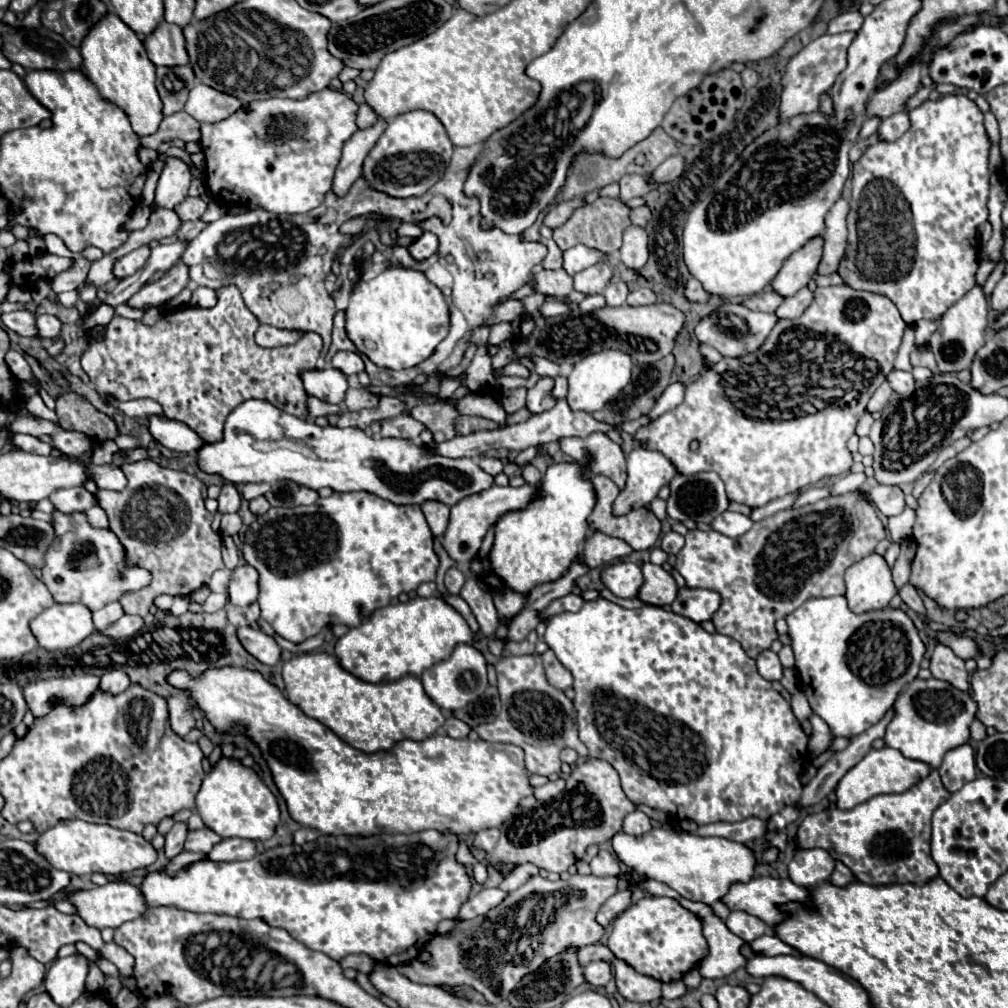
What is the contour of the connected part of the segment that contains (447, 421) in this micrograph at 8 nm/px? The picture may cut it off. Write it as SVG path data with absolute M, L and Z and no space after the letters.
M436 401L436 403L424 403L408 411L414 419L426 425L426 429L432 431L434 443L444 443L454 439L456 433L456 421L460 417L460 411L450 401Z

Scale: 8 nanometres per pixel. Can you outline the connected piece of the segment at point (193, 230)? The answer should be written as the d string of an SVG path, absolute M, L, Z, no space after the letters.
M186 221L184 223L184 227L178 231L178 239L180 241L190 241L190 239L194 239L204 227L206 227L208 223L204 223L204 221Z

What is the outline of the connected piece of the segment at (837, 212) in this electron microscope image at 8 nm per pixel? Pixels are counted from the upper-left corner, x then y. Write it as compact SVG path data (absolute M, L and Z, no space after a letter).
M840 199L826 219L826 231L824 231L824 255L818 267L820 275L836 273L840 267L840 261L844 257L846 249L846 215L848 215L848 203L846 199Z

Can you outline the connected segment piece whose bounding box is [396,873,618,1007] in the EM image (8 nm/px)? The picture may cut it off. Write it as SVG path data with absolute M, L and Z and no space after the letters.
M578 873L560 881L550 881L540 875L530 877L488 913L462 921L450 931L448 937L434 935L426 943L426 949L432 955L430 965L414 961L396 969L408 979L426 985L458 985L478 989L488 1003L502 1007L510 991L524 975L538 971L558 953L600 941L604 927L596 921L596 913L600 905L616 891L618 877Z

